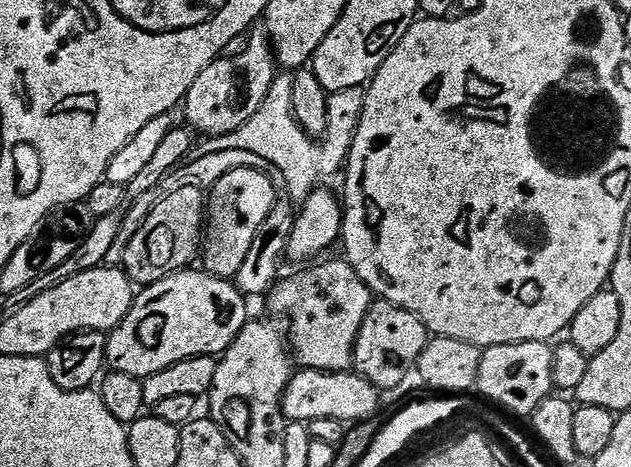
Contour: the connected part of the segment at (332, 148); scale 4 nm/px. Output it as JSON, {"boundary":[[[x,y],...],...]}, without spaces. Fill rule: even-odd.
{"boundary":[[[282,72],[275,77],[272,88],[260,104],[260,112],[248,120],[236,132],[210,136],[203,144],[195,145],[192,154],[194,158],[208,156],[209,153],[231,151],[239,149],[242,152],[252,152],[260,159],[266,160],[270,168],[278,169],[286,181],[289,201],[294,204],[307,202],[310,196],[319,189],[333,174],[343,173],[346,159],[350,156],[350,149],[354,143],[354,133],[358,130],[358,121],[362,115],[362,105],[366,99],[366,90],[345,90],[339,94],[329,95],[330,118],[325,137],[316,144],[315,139],[302,130],[302,126],[293,112],[292,92],[294,74]]]}

